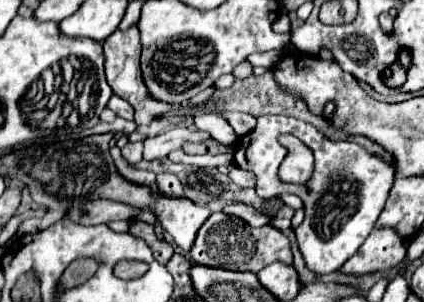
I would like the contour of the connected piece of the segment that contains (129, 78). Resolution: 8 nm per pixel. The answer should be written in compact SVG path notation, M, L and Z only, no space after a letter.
M133 25L127 31L115 31L111 37L105 39L103 43L103 51L105 51L105 75L107 75L107 83L111 85L113 93L127 99L133 107L135 107L135 123L137 125L149 125L151 119L155 117L155 113L165 113L171 111L173 107L161 101L155 101L153 97L149 97L147 87L143 85L141 79L141 69L139 69L139 55L141 55L141 43L139 43L139 31Z

